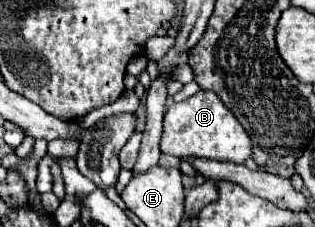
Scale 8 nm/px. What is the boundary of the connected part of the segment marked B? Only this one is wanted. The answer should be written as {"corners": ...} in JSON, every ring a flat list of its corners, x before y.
{"corners":[[199,90,185,102,175,102,167,108,163,118,163,136,161,136,161,152,177,158,213,158,227,160,235,164,243,164,251,152,251,140,243,126,237,122,233,112,229,112,223,102,213,92]]}

